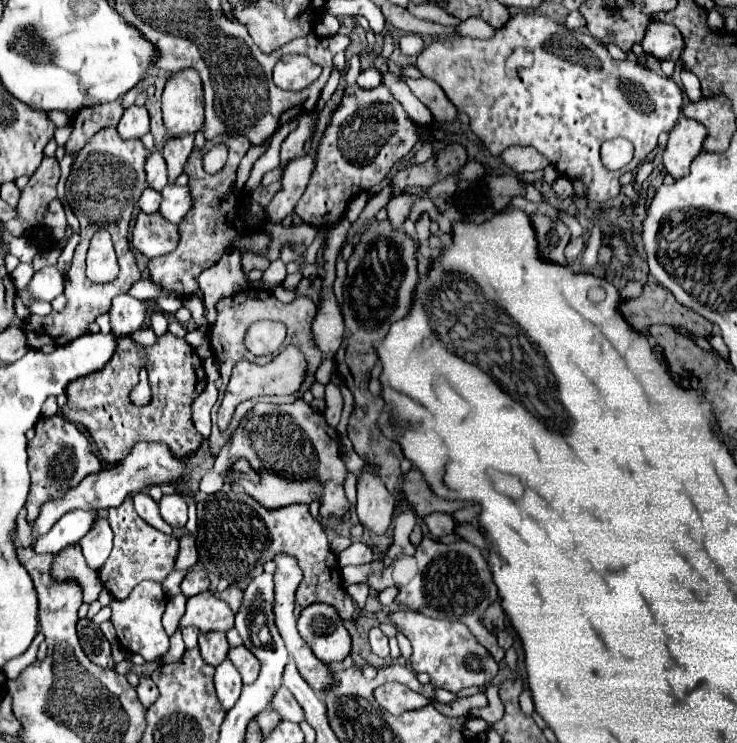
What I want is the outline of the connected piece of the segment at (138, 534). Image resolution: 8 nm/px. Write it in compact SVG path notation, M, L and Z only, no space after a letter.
M126 497L124 503L116 509L108 509L108 523L114 531L114 549L100 569L100 581L102 585L116 597L124 599L130 595L130 591L144 579L162 583L168 573L174 569L176 553L178 553L178 539L172 535L164 535L144 523L138 513L134 511L132 497Z

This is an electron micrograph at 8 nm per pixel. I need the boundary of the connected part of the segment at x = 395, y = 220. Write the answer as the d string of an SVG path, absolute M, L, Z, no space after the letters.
M400 194L393 196L388 202L388 219L392 221L392 225L396 225L396 229L402 229L404 221L408 219L410 211L412 211L412 195Z

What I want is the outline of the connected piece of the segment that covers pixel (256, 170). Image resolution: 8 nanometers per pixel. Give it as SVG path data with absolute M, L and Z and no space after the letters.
M291 120L283 124L272 136L267 151L254 163L244 190L254 191L260 186L263 175L280 165L280 147L282 141L298 125L297 120Z

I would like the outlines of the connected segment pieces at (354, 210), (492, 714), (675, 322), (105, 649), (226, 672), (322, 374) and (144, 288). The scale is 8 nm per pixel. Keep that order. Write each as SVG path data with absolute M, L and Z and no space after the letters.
M366 193L358 195L358 197L348 205L348 213L346 213L346 219L348 219L348 221L354 223L354 221L358 219L358 215L362 213L362 209L364 209L364 205L366 205L366 199L364 199L364 197L366 197Z
M488 685L486 697L488 697L488 705L484 707L484 713L480 713L480 717L484 715L484 721L496 723L504 715L504 705L502 705L500 695L498 695L498 685Z
M650 283L650 285L644 285L644 291L640 297L636 299L626 299L626 301L620 301L618 305L618 311L622 313L622 317L632 325L632 329L636 333L642 333L648 325L656 325L656 323L662 323L662 325L672 325L676 329L684 329L688 331L690 335L696 335L696 337L710 337L712 333L712 323L706 321L704 317L700 317L698 313L690 311L688 307L680 305L672 293L664 287L660 287L658 283Z
M80 619L78 621L78 637L80 637L80 645L82 645L86 657L90 657L92 663L114 669L116 663L112 659L110 643L96 623L92 623L90 619Z
M228 659L215 668L214 685L222 707L226 711L232 709L234 703L238 701L242 679L240 679L240 673L236 671L236 667Z
M325 359L315 373L315 380L323 385L327 385L334 371L335 361L333 359Z
M140 279L140 281L136 281L136 283L131 286L128 294L141 301L146 299L154 299L156 295L176 296L174 292L166 291L159 285L156 285L156 283L152 283L152 281L146 281L146 279Z

